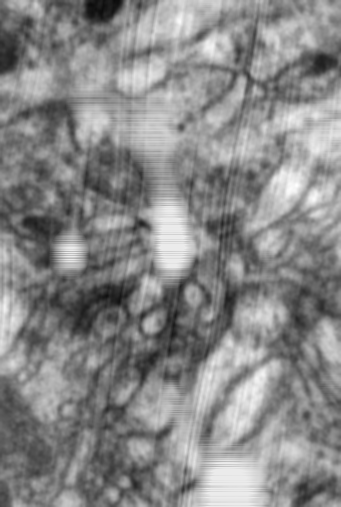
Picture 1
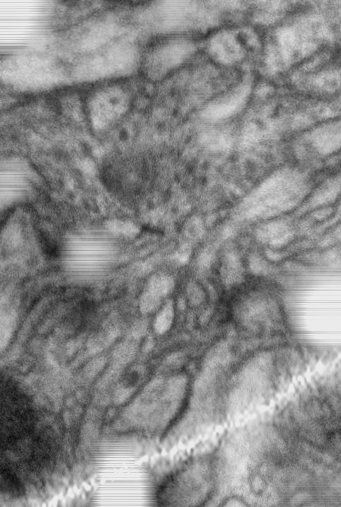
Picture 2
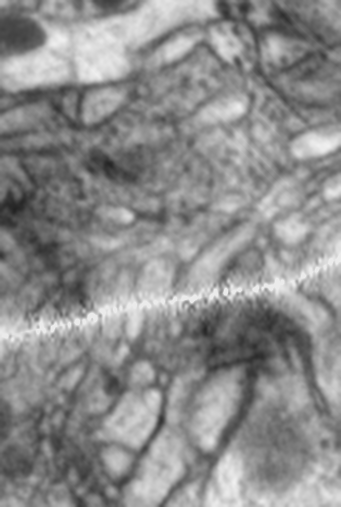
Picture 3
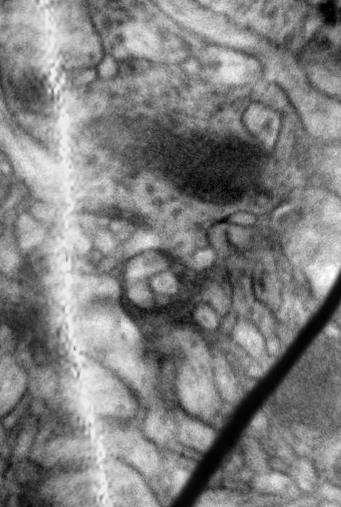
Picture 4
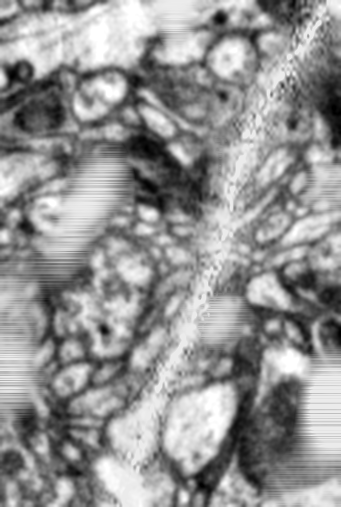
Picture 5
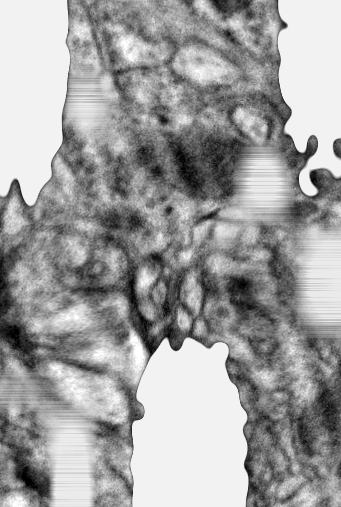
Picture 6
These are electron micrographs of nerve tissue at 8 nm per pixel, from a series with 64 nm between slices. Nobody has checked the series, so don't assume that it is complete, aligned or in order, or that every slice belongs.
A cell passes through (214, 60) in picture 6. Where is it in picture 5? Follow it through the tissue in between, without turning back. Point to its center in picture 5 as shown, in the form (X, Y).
(178, 49)

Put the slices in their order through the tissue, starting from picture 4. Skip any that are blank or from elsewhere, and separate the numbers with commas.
4, 6, 1, 2, 3, 5

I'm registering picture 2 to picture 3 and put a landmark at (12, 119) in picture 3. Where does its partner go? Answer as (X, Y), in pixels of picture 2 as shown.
(11, 121)

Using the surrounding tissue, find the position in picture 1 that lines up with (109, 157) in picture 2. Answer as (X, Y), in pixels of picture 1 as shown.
(93, 162)

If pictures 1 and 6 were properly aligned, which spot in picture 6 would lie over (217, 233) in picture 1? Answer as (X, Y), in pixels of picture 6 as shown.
(130, 224)

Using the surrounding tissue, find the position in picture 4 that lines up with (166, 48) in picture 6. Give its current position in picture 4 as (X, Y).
(178, 48)

